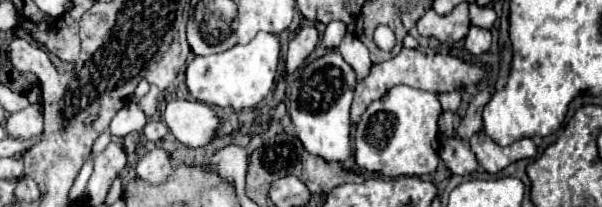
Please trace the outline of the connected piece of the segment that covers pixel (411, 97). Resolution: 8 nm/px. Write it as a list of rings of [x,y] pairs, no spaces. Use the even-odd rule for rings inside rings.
[[[396,85],[382,99],[370,103],[356,125],[356,163],[366,171],[378,171],[386,177],[426,175],[438,167],[438,115],[442,113],[436,93]],[[396,115],[396,127],[394,127]]]

